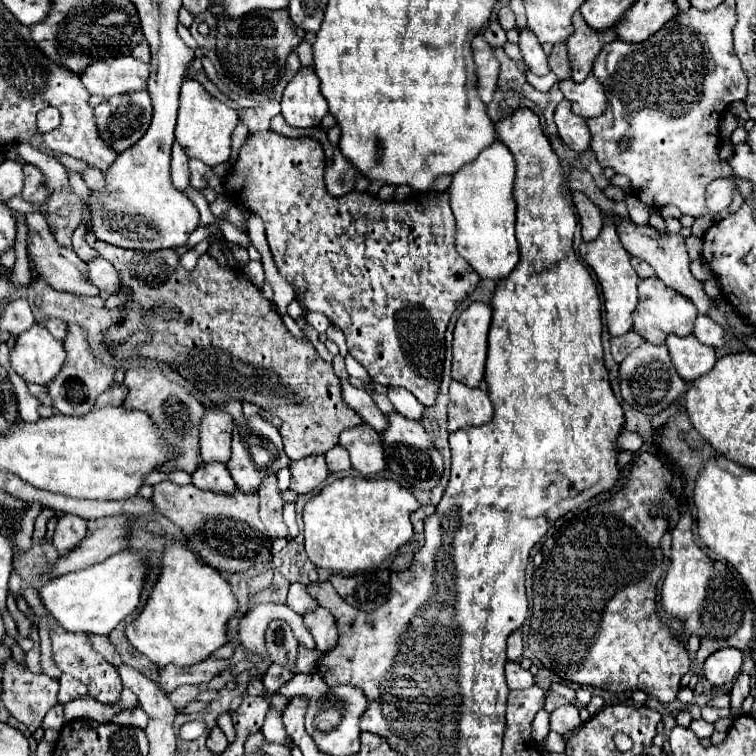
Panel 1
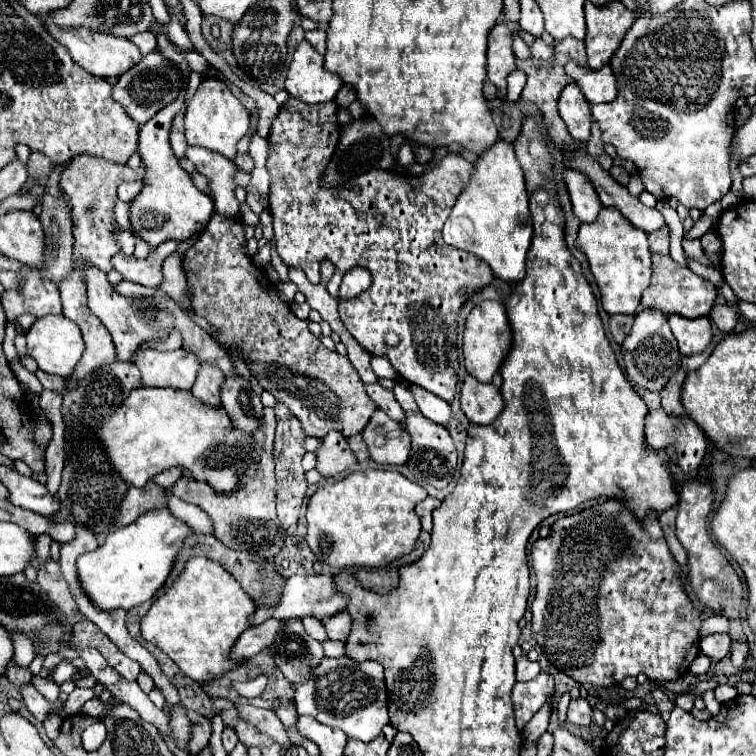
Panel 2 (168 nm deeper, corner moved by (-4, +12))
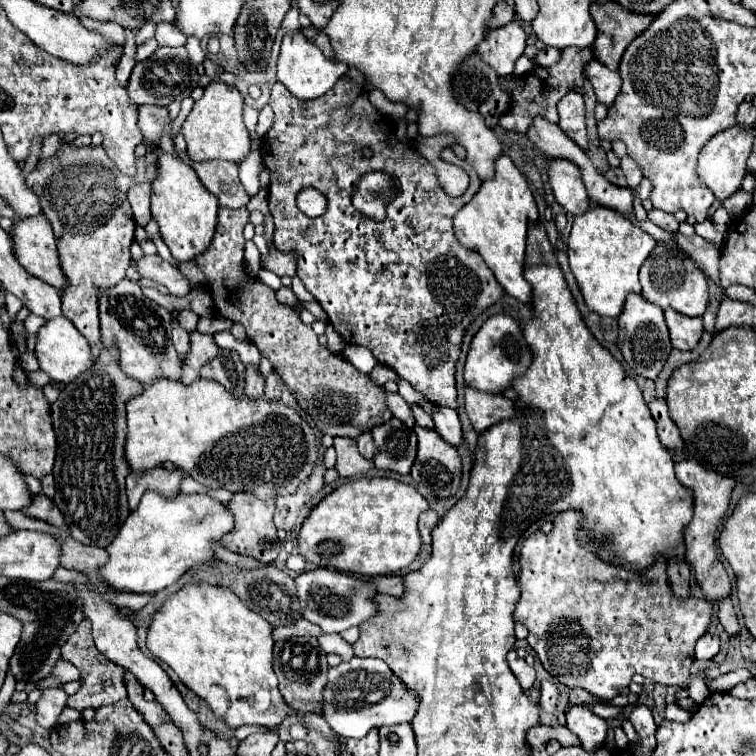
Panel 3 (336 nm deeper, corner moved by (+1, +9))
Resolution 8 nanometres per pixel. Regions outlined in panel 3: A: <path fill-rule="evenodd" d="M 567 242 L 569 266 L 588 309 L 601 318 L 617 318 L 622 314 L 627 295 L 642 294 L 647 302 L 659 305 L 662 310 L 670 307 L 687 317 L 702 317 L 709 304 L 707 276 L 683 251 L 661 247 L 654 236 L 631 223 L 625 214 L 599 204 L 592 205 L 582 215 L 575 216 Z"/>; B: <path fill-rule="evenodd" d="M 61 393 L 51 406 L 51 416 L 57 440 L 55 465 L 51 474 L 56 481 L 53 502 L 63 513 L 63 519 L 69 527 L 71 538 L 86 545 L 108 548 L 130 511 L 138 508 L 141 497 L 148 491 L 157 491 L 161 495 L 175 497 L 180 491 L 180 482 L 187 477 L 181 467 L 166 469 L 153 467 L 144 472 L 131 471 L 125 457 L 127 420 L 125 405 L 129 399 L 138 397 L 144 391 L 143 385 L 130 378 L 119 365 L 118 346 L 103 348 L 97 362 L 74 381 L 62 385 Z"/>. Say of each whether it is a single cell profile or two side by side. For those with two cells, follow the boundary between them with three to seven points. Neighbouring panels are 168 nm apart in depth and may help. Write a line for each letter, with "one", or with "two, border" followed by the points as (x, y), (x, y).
A: two, border (658, 243), (639, 268), (638, 279), (641, 293)
B: two, border (130, 469), (124, 479), (124, 488), (128, 507), (131, 510)

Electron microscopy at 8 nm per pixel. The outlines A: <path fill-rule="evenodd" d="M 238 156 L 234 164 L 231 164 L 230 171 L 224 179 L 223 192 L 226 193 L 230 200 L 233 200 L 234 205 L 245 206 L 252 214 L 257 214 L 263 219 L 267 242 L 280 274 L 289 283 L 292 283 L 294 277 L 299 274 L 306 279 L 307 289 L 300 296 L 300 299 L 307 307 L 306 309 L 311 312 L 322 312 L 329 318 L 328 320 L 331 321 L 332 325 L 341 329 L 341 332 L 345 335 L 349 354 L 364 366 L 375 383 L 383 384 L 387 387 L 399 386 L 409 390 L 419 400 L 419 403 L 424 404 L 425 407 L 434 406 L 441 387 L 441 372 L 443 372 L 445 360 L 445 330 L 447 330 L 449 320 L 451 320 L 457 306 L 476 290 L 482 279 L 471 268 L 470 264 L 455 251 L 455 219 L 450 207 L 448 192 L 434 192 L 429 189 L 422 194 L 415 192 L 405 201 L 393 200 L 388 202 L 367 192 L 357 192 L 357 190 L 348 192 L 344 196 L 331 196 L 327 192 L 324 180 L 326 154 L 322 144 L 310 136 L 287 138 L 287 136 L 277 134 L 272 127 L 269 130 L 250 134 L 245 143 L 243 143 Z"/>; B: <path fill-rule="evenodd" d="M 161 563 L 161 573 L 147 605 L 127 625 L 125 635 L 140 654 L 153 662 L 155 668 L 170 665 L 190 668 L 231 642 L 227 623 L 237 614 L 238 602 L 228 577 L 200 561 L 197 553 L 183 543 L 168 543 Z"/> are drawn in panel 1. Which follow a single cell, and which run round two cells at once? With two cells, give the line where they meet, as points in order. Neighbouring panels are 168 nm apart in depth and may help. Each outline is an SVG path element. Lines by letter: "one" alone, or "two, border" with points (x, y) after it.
A: one
B: one

